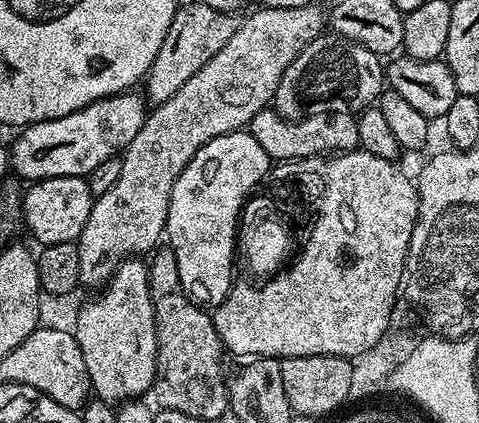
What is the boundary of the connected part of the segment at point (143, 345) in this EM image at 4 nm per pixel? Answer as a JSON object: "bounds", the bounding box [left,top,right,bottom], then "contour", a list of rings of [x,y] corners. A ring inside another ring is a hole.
{"bounds":[74,257,156,405],"contour":[[[132,257],[119,264],[118,270],[100,290],[97,298],[83,303],[79,308],[74,329],[75,340],[85,358],[92,392],[106,403],[119,405],[135,401],[152,390],[156,373],[156,313],[151,290],[148,287],[148,266],[144,260]]]}

